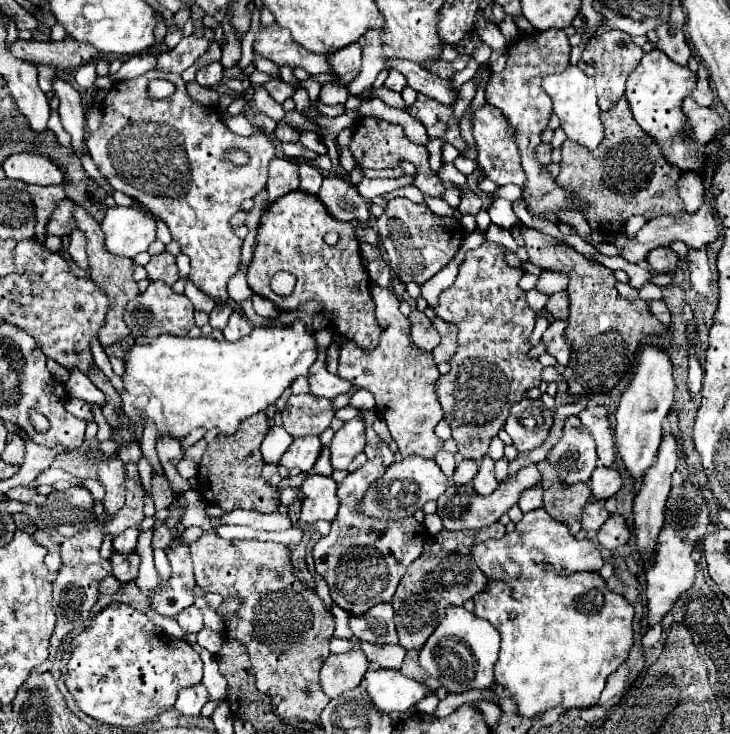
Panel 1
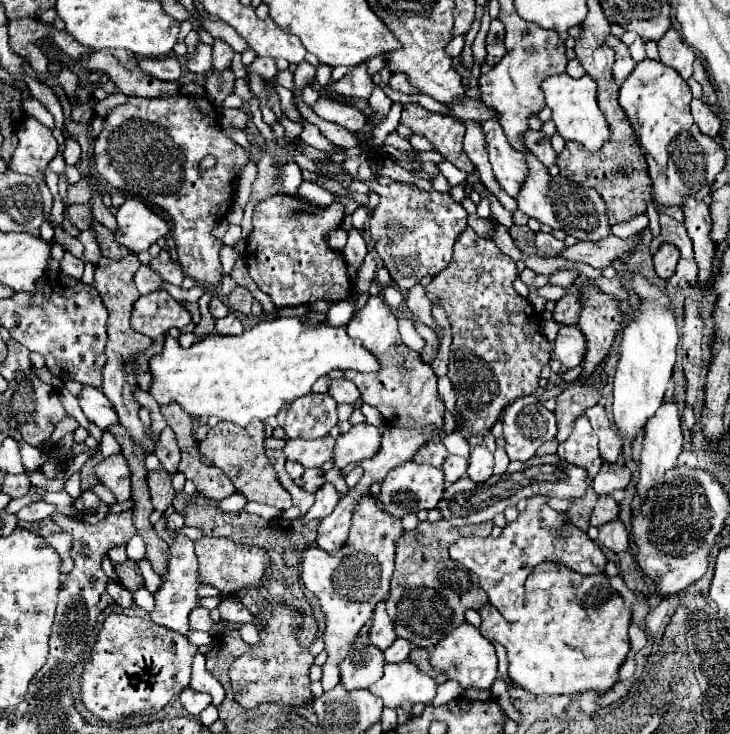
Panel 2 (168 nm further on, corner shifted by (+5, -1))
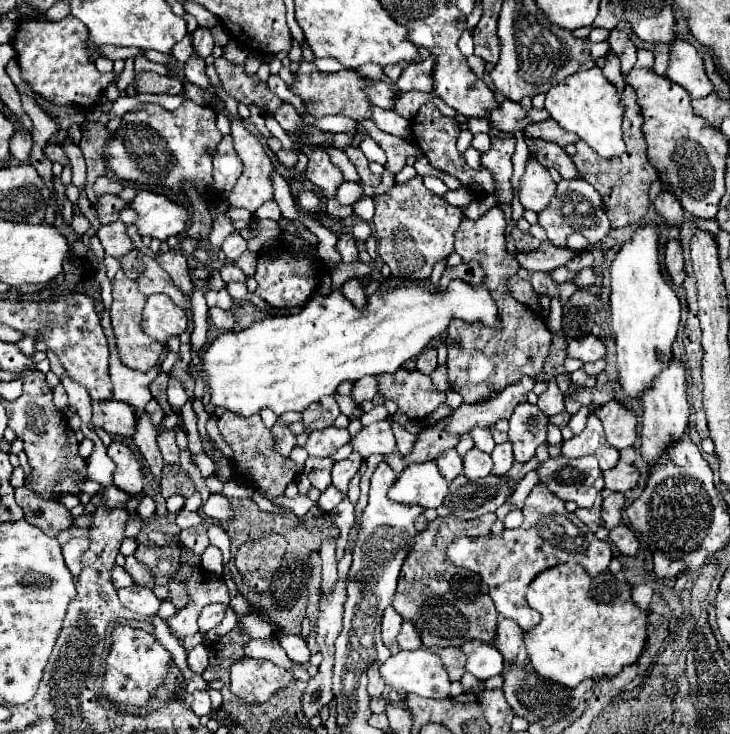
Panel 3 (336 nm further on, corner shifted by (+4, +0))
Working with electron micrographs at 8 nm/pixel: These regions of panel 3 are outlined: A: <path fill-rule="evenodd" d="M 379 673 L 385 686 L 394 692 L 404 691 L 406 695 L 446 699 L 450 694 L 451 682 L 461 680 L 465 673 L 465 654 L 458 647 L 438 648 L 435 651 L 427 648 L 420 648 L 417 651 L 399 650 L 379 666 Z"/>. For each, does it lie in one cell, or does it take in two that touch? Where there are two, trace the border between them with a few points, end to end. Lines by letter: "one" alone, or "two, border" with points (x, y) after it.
A: two, border (435, 651), (443, 667), (450, 682)

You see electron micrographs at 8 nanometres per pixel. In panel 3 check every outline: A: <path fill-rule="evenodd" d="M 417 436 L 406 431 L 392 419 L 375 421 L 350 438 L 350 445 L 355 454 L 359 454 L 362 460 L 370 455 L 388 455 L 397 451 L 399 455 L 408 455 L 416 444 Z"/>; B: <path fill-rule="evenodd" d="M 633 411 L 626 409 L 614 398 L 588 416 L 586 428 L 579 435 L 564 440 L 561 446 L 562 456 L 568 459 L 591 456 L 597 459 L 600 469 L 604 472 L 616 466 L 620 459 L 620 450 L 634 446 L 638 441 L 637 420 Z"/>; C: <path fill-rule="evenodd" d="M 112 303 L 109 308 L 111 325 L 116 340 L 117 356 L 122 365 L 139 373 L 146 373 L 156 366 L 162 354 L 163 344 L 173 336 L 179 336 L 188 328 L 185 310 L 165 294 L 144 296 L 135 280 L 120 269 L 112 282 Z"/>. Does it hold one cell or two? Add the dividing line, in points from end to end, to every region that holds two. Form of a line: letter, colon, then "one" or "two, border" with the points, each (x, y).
A: two, border (391, 419), (390, 425), (396, 450)
B: two, border (595, 413), (602, 425), (605, 440), (619, 451)
C: two, border (147, 296), (141, 311), (140, 326), (147, 334), (162, 344)

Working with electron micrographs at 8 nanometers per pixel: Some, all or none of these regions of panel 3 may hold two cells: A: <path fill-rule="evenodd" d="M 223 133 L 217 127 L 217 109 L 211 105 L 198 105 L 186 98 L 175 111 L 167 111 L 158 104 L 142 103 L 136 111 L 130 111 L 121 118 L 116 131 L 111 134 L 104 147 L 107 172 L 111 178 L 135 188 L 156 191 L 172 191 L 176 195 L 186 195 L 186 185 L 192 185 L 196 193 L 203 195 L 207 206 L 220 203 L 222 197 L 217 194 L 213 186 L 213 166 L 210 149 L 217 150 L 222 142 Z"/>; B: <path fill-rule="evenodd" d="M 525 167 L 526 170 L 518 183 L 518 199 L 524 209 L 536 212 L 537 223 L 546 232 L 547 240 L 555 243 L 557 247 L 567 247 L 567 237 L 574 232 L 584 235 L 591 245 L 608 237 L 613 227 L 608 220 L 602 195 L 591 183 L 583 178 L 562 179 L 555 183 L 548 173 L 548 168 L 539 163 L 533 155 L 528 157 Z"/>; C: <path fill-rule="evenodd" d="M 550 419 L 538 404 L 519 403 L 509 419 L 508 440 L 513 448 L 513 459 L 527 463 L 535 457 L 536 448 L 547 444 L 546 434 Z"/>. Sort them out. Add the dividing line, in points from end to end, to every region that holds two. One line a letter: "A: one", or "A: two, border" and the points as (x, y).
A: one
B: two, border (556, 183), (546, 205), (536, 213)
C: one

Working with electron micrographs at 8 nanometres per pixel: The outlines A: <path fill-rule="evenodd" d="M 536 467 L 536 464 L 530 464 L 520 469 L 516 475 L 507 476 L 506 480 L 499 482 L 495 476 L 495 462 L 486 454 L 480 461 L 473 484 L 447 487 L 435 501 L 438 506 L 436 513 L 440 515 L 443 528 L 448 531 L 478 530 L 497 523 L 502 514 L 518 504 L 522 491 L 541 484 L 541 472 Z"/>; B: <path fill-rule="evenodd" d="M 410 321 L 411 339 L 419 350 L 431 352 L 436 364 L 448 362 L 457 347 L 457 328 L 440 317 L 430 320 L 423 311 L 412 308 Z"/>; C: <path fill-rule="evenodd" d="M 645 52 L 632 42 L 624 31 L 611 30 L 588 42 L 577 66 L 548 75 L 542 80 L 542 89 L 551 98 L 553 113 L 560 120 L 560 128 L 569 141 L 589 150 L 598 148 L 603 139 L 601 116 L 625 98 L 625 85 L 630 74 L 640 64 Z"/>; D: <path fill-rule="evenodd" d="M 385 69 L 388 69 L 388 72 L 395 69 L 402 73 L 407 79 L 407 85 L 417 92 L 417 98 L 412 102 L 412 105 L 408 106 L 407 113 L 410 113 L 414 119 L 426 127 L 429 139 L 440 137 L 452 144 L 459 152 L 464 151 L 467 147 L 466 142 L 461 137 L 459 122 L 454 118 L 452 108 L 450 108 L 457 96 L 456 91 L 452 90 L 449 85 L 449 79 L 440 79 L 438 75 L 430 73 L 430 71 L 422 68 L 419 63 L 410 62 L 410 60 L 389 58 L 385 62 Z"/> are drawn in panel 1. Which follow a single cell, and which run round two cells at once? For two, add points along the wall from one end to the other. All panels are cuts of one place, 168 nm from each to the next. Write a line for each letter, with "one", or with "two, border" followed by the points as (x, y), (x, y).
A: two, border (499, 482), (494, 490), (487, 495), (480, 494), (473, 487), (473, 484)
B: two, border (432, 320), (432, 326), (438, 334), (439, 341), (430, 351)
C: two, border (577, 67), (594, 80), (596, 102), (602, 114)
D: two, border (417, 94), (427, 94), (436, 101), (449, 106)

